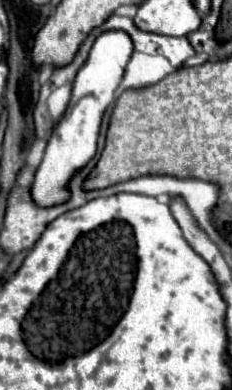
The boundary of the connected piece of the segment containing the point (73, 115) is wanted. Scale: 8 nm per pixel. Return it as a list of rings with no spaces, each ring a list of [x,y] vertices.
[[[120,30],[102,32],[96,38],[88,60],[76,74],[68,110],[58,120],[58,126],[50,132],[48,146],[44,150],[44,158],[34,174],[34,184],[30,188],[30,196],[36,206],[50,208],[50,206],[64,204],[70,200],[70,196],[72,196],[70,180],[96,156],[96,144],[98,144],[102,116],[104,116],[106,108],[114,102],[114,94],[120,86],[124,68],[132,56],[132,52],[134,52],[134,46],[132,46],[130,36]]]

